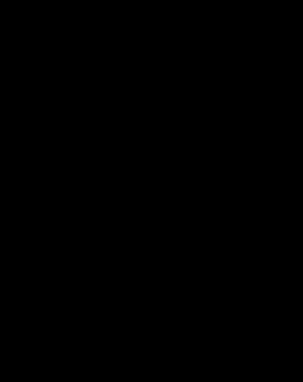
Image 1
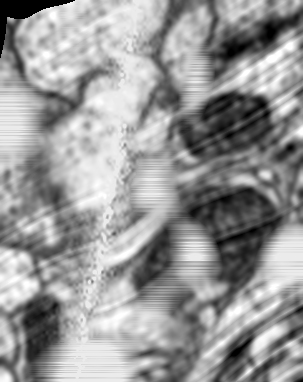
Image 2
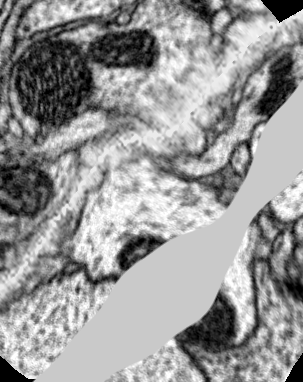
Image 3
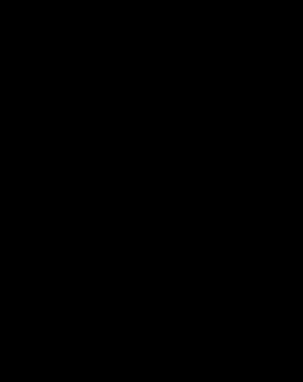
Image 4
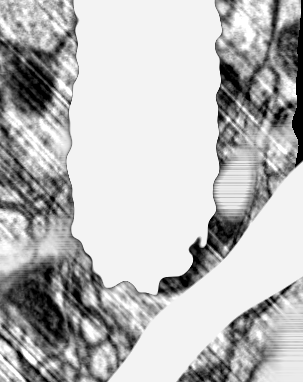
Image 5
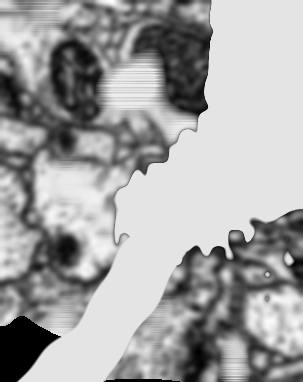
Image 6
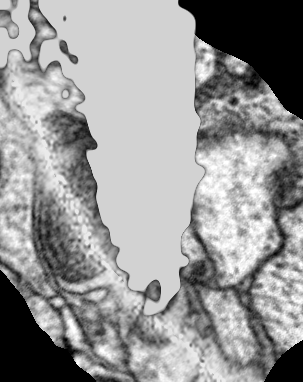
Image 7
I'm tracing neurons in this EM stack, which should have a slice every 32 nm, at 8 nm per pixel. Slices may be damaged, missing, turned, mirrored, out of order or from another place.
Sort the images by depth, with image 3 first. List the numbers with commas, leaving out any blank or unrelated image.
3, 5, 6, 7, 2

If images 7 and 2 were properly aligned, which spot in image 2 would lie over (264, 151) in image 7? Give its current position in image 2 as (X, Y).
(43, 151)

